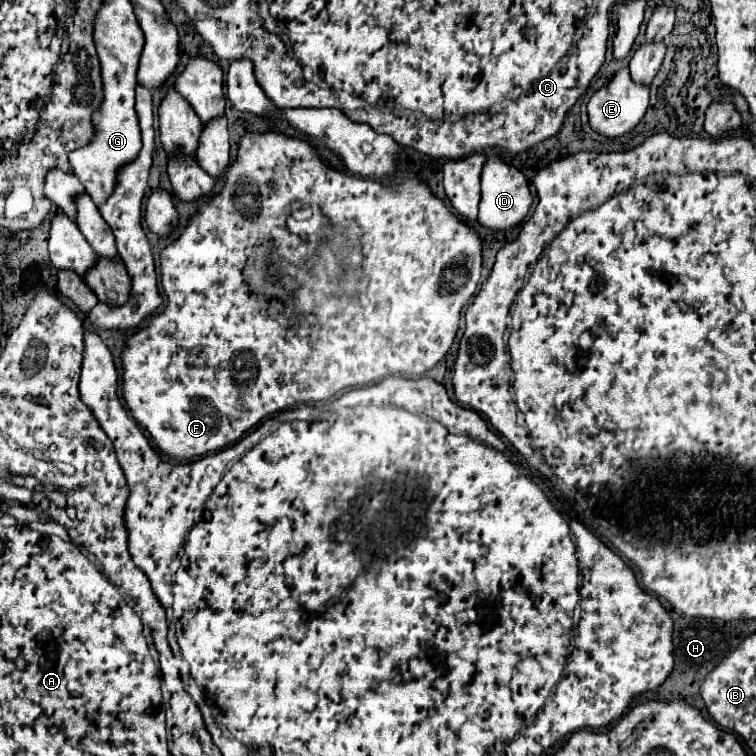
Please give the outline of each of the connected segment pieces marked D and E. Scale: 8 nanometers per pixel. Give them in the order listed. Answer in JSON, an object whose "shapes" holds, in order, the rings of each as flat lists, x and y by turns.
{"shapes":[[[490,157,482,171,482,199,480,199,480,215,478,215,480,225,490,231,514,229,524,221,530,205,532,205,532,197,526,177,512,165,500,161,498,157]],[[628,67,620,69,606,87,598,89,590,101,588,101,588,119,590,119,590,127,600,133,606,139,616,139,622,137,626,133,630,133,644,117,648,109,648,87,638,85,630,79]]]}

